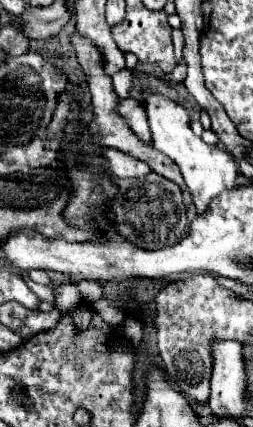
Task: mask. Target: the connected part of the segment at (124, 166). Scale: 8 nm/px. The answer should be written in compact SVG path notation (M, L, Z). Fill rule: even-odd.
M98 147L96 153L104 155L108 159L108 171L114 177L120 179L128 179L128 177L146 177L148 173L152 173L150 165L144 161L138 161L126 153L120 153L118 149L110 149L110 147Z

